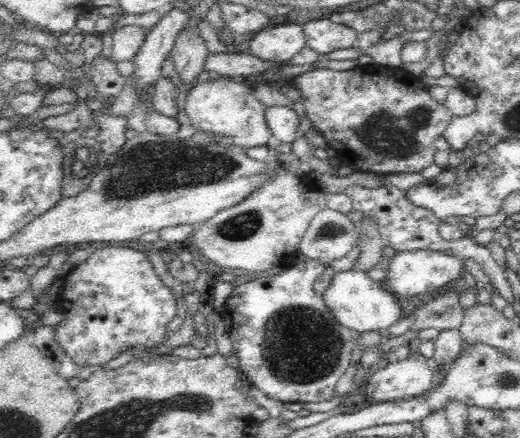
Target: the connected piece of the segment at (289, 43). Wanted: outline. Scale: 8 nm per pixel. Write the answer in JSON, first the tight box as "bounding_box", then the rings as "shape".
{"bounding_box":[250,22,306,65],"shape":[[[288,22],[263,29],[250,41],[250,53],[266,62],[283,65],[306,46],[302,23]]]}

